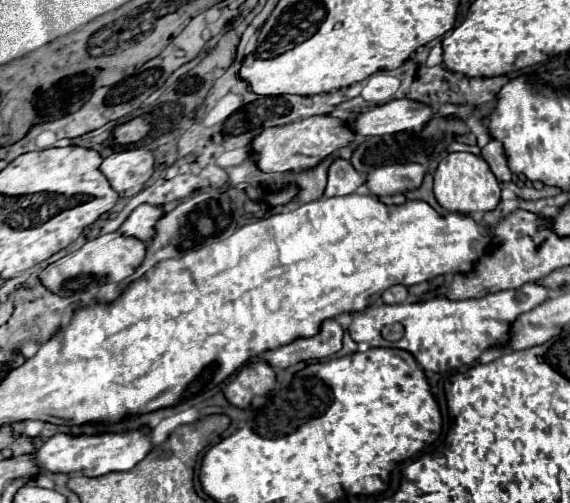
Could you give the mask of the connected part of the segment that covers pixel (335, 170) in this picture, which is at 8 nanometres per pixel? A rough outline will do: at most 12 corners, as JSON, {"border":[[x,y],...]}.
{"border":[[347,160],[329,168],[325,196],[347,196],[365,178]]}

